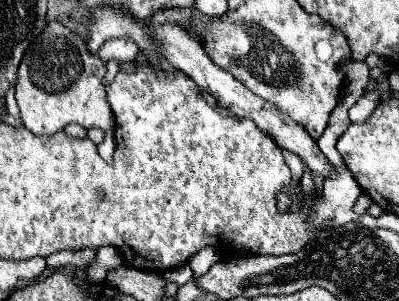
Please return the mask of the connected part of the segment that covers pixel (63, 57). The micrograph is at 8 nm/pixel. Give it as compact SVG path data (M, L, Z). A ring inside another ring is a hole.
M58 21L48 23L26 51L18 69L16 101L24 127L36 135L54 135L70 123L78 123L84 129L114 129L114 117L104 93L104 75L106 63L90 55L78 35Z

